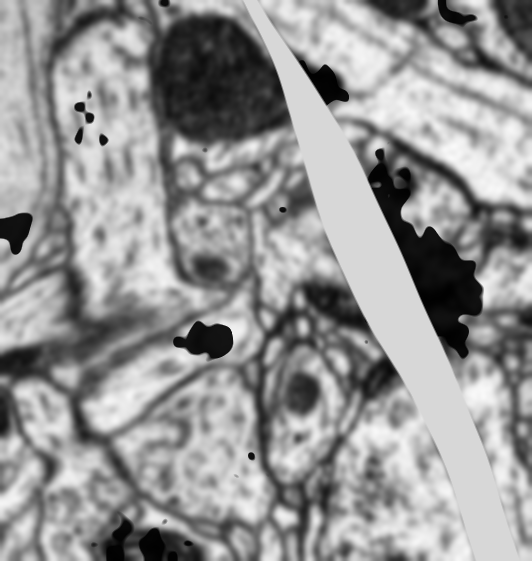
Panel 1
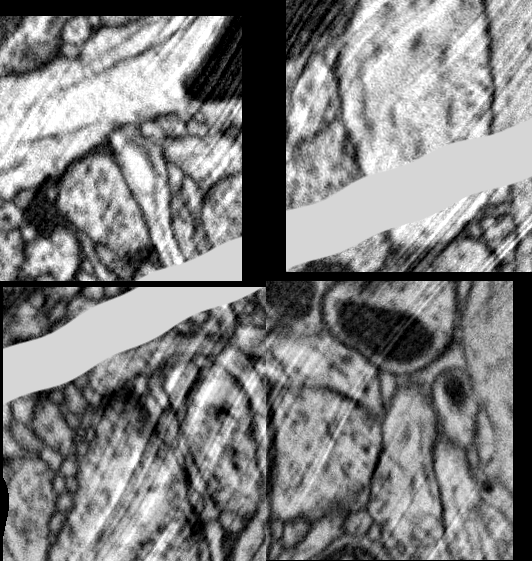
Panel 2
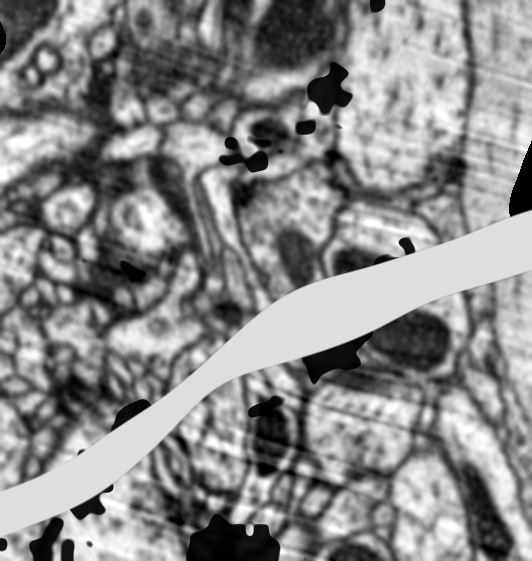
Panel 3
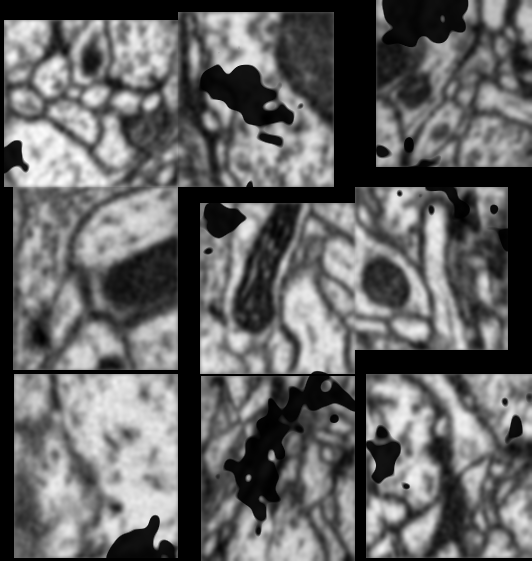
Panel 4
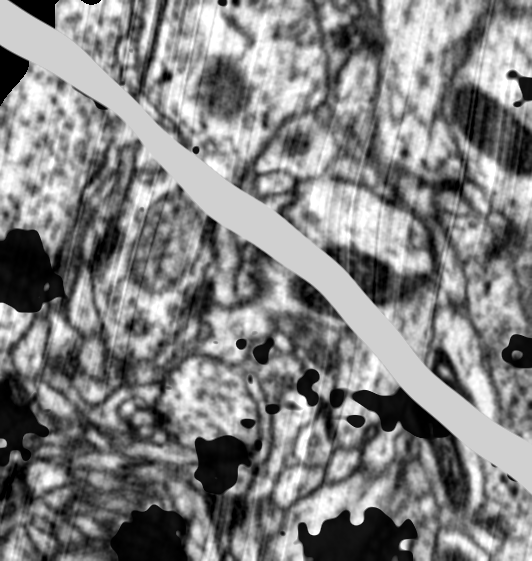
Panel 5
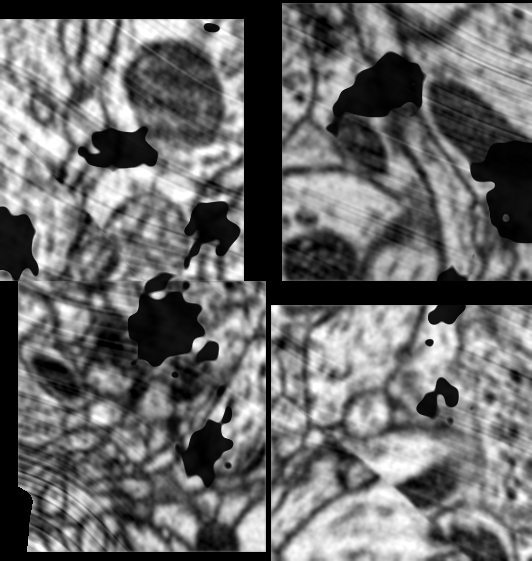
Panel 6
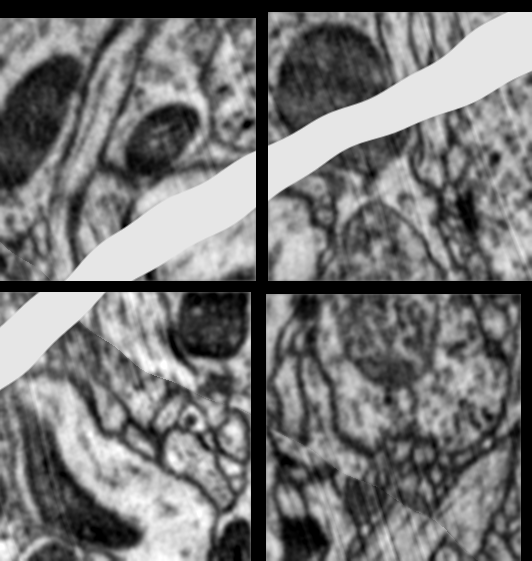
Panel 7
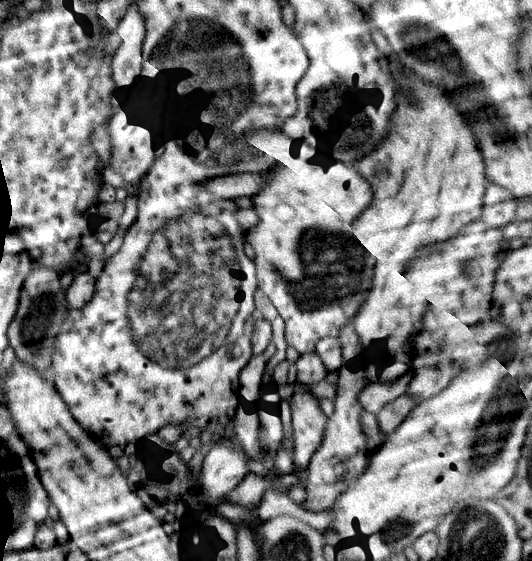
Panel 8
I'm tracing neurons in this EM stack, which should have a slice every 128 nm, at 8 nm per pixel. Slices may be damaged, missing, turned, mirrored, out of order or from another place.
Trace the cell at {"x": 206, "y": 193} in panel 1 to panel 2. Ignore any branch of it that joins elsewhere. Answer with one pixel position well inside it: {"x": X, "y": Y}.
{"x": 206, "y": 159}

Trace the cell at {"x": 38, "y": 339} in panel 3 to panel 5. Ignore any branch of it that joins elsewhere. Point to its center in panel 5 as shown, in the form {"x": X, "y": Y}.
{"x": 29, "y": 354}

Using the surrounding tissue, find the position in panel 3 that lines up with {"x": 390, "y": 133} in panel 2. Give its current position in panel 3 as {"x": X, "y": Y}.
{"x": 374, "y": 164}

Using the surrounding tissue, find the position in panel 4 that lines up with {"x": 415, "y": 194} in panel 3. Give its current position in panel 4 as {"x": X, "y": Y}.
{"x": 97, "y": 187}

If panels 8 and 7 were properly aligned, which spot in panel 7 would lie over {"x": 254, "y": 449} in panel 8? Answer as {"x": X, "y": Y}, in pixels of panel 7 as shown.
{"x": 276, "y": 459}

